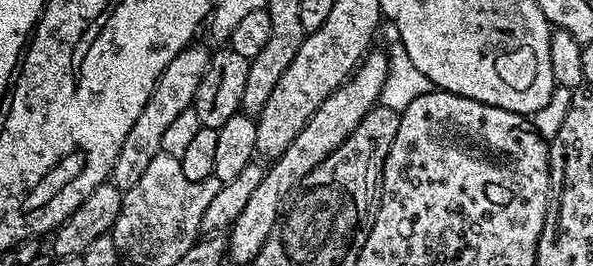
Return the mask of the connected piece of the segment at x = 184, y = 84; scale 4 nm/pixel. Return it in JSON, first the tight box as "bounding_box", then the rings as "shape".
{"bounding_box":[112,43,212,191],"shape":[[[194,43],[182,49],[180,55],[176,55],[176,59],[172,59],[168,67],[164,67],[144,111],[140,111],[140,119],[136,119],[132,131],[128,131],[128,139],[124,139],[124,147],[120,147],[120,155],[116,155],[112,174],[112,183],[117,189],[125,191],[140,183],[140,175],[148,171],[148,163],[162,148],[161,140],[164,139],[164,131],[175,122],[178,115],[186,113],[193,106],[194,96],[200,87],[200,79],[204,79],[212,56],[211,50],[208,51],[198,44]]]}

